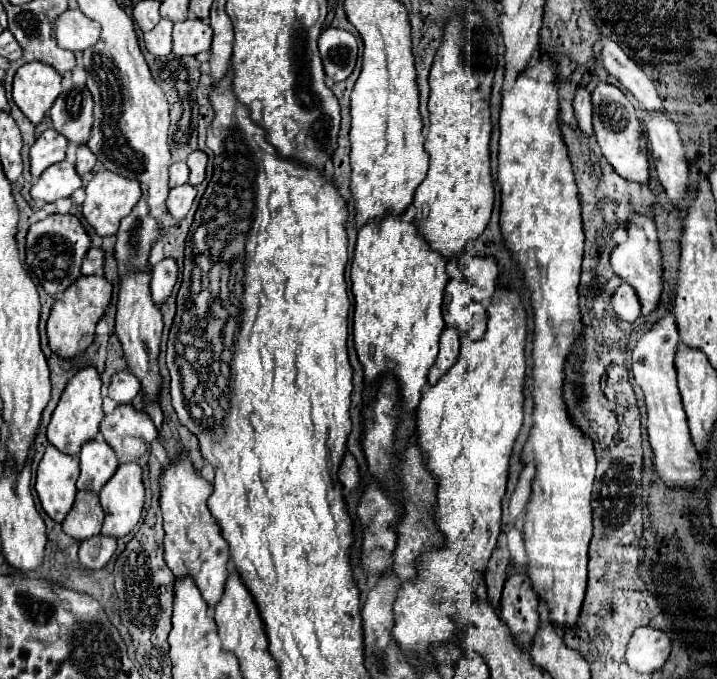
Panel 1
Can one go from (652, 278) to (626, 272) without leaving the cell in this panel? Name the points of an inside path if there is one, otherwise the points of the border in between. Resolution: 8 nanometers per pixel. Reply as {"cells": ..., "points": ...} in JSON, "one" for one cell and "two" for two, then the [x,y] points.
{"cells":"one","points":[[639,265]]}

